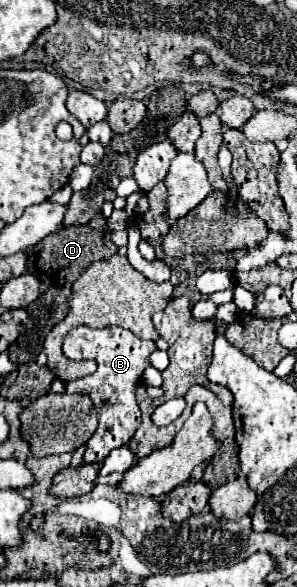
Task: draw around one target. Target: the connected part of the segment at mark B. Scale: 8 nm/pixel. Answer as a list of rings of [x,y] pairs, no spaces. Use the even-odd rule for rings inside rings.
[[[77,326],[65,336],[63,354],[67,358],[77,360],[93,358],[97,362],[97,370],[91,376],[67,382],[67,386],[65,386],[67,394],[89,394],[89,398],[97,410],[99,426],[87,442],[87,448],[83,454],[85,464],[103,462],[105,456],[113,448],[125,446],[131,440],[131,436],[135,434],[135,430],[139,428],[141,412],[135,402],[135,386],[139,384],[143,370],[149,366],[149,356],[155,350],[157,350],[155,344],[137,338],[135,334],[131,334],[131,330],[125,330],[125,328],[93,330],[87,326]],[[103,400],[109,400],[111,404],[105,406],[105,404],[101,404]]]

